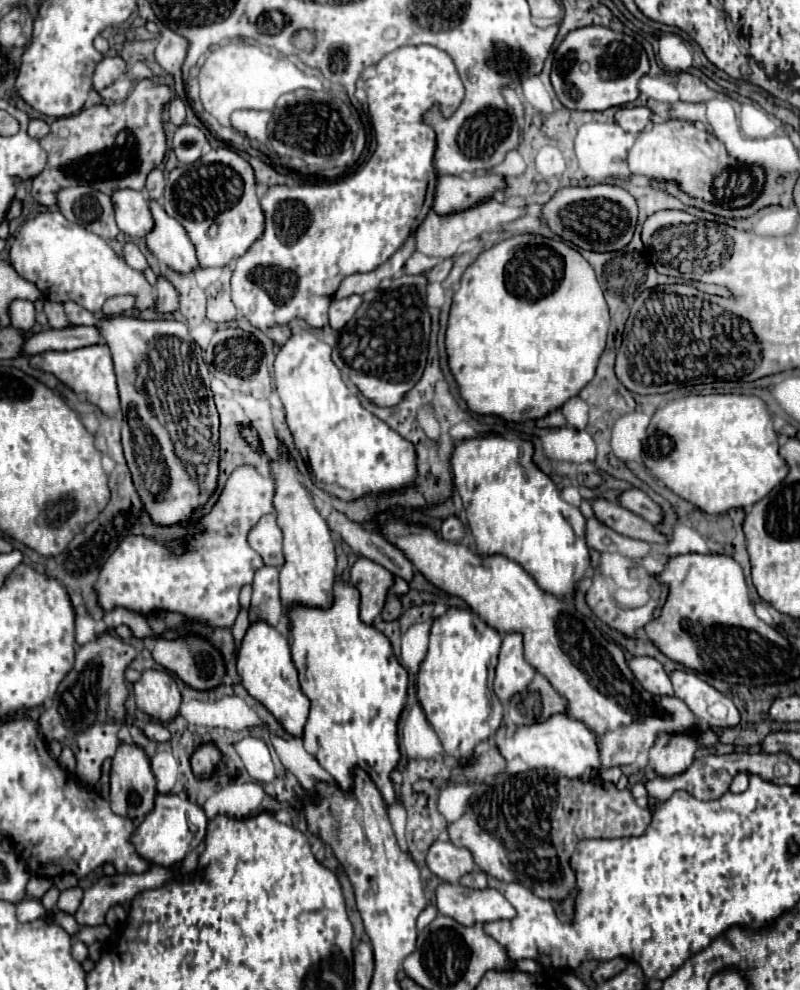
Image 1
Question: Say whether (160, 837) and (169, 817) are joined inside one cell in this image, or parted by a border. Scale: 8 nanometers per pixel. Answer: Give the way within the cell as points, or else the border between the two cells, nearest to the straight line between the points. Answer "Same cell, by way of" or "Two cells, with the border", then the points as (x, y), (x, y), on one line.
Same cell, by way of (169, 828)

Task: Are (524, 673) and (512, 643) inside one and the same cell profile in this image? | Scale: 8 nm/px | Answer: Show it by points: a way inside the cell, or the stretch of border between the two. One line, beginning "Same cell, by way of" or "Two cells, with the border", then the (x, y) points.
Same cell, by way of (522, 668), (518, 646)

